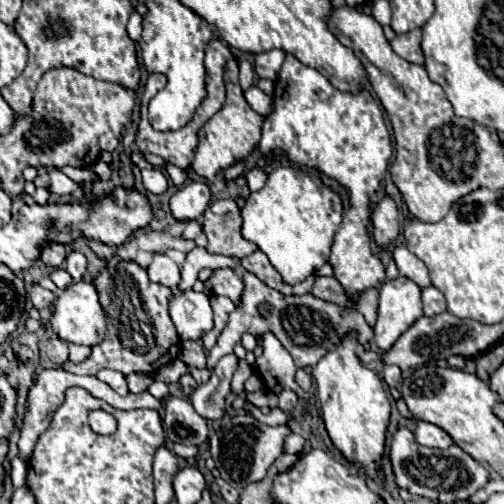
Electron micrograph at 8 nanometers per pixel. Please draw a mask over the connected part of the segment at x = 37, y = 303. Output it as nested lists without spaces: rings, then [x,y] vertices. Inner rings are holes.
[[[34,284],[34,286],[30,288],[28,296],[30,296],[30,300],[32,300],[32,304],[34,304],[36,310],[40,310],[40,308],[48,308],[48,306],[54,302],[54,294],[52,294],[50,290],[40,288],[38,284]]]

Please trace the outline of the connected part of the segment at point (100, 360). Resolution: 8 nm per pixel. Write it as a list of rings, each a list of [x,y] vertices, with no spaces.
[[[116,258],[98,270],[94,276],[94,288],[106,314],[106,338],[92,348],[92,354],[84,364],[62,364],[64,370],[80,376],[96,376],[102,368],[118,370],[124,376],[132,372],[156,374],[178,356],[180,338],[166,310],[168,298],[172,298],[172,292],[166,286],[152,284],[146,270],[136,262]]]

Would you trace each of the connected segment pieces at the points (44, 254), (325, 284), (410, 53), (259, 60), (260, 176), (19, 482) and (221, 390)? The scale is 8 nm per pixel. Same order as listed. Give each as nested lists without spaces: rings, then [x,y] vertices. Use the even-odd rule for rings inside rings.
[[[58,242],[44,244],[44,248],[42,248],[42,252],[40,252],[40,260],[42,260],[46,266],[52,266],[52,268],[62,266],[64,258],[66,258],[64,246],[62,246],[62,244],[58,244]]]
[[[328,276],[328,278],[316,278],[310,294],[316,296],[316,298],[320,298],[320,300],[334,302],[334,304],[340,304],[340,306],[348,304],[348,298],[346,298],[342,286],[332,276]]]
[[[412,30],[412,32],[408,32],[408,34],[396,36],[396,38],[390,42],[390,46],[392,46],[392,50],[394,50],[400,58],[404,58],[404,60],[408,60],[408,62],[412,62],[412,64],[422,64],[422,62],[424,62],[424,54],[422,54],[422,50],[420,50],[420,38],[422,38],[422,32],[420,32],[420,30]]]
[[[268,50],[268,52],[262,52],[262,54],[256,54],[256,74],[260,78],[270,78],[270,80],[276,80],[276,74],[280,72],[280,66],[284,62],[284,50]]]
[[[255,165],[246,173],[246,181],[248,188],[251,192],[256,192],[263,188],[268,174],[265,172],[264,168],[259,165]]]
[[[16,456],[10,460],[10,480],[12,480],[12,486],[18,488],[18,486],[24,486],[26,482],[26,462],[22,456]]]
[[[226,354],[218,360],[214,374],[210,376],[210,380],[202,386],[198,386],[188,398],[188,402],[194,406],[194,410],[210,420],[216,420],[224,414],[226,410],[226,394],[230,392],[230,380],[232,374],[238,366],[238,358],[236,354]]]

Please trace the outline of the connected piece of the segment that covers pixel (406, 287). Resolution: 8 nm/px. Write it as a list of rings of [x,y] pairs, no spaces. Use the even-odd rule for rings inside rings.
[[[406,276],[386,280],[380,288],[378,322],[374,326],[374,342],[380,350],[388,350],[396,338],[422,316],[420,288]]]

